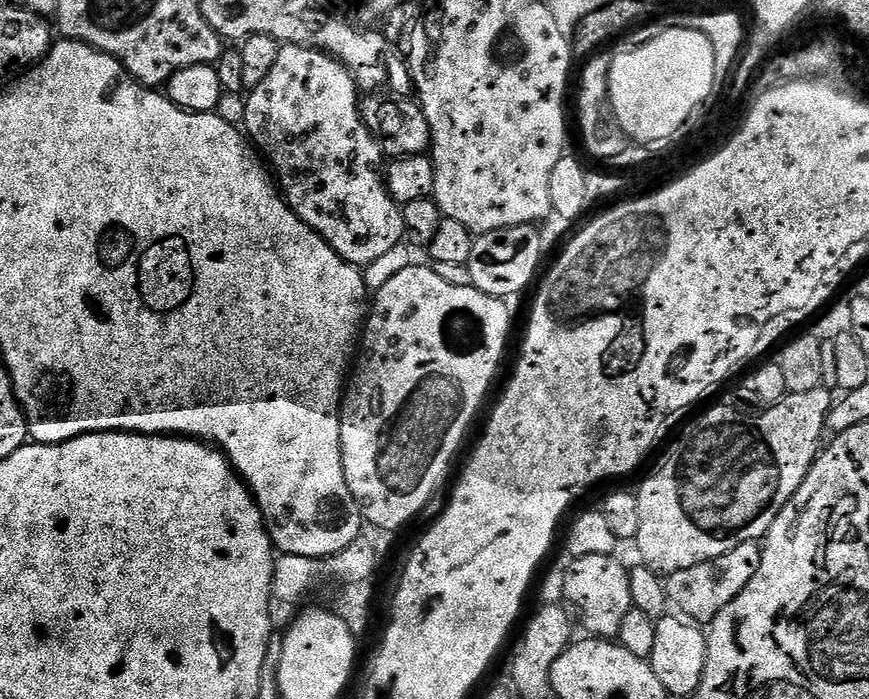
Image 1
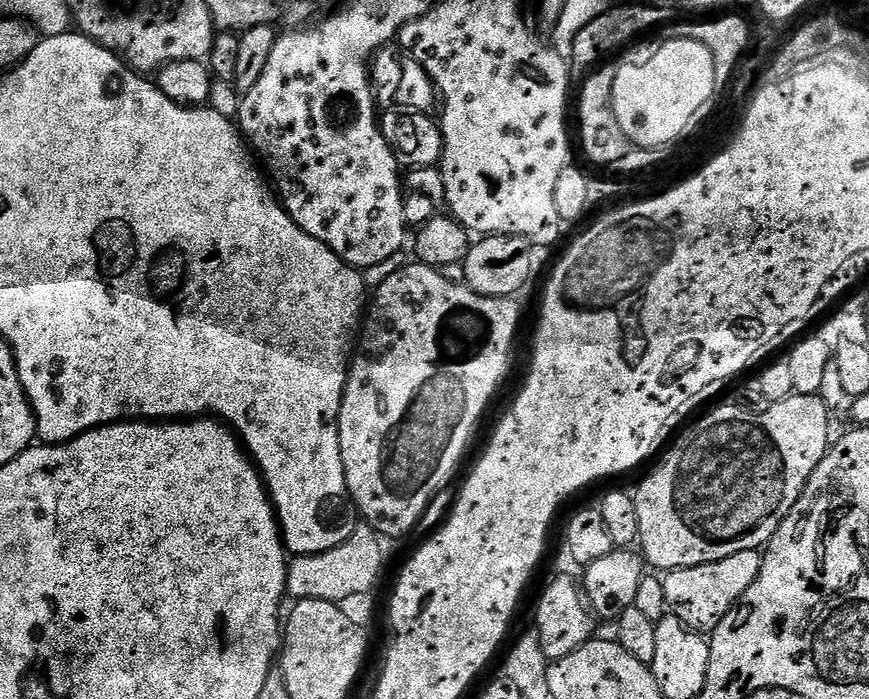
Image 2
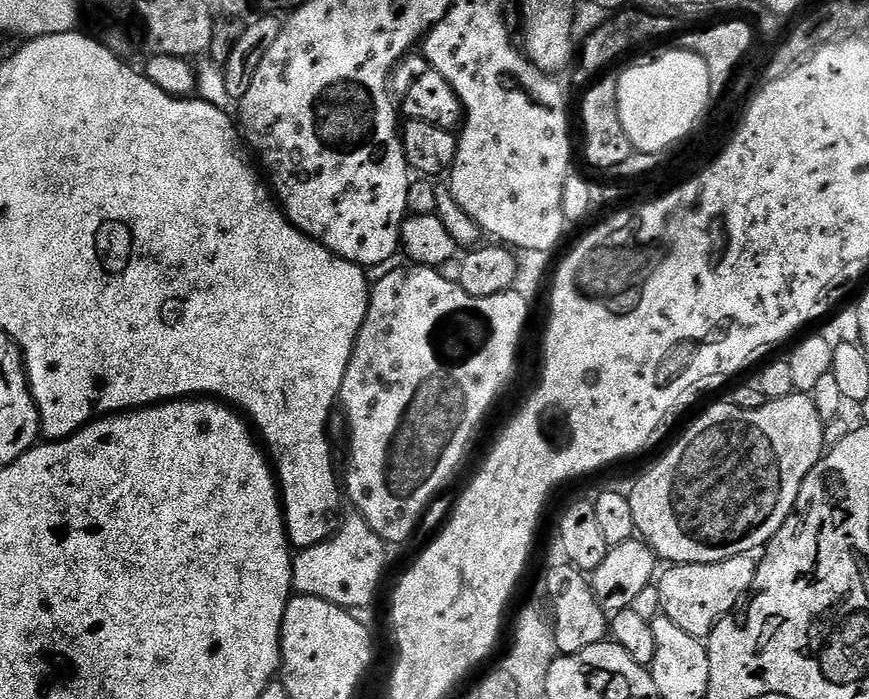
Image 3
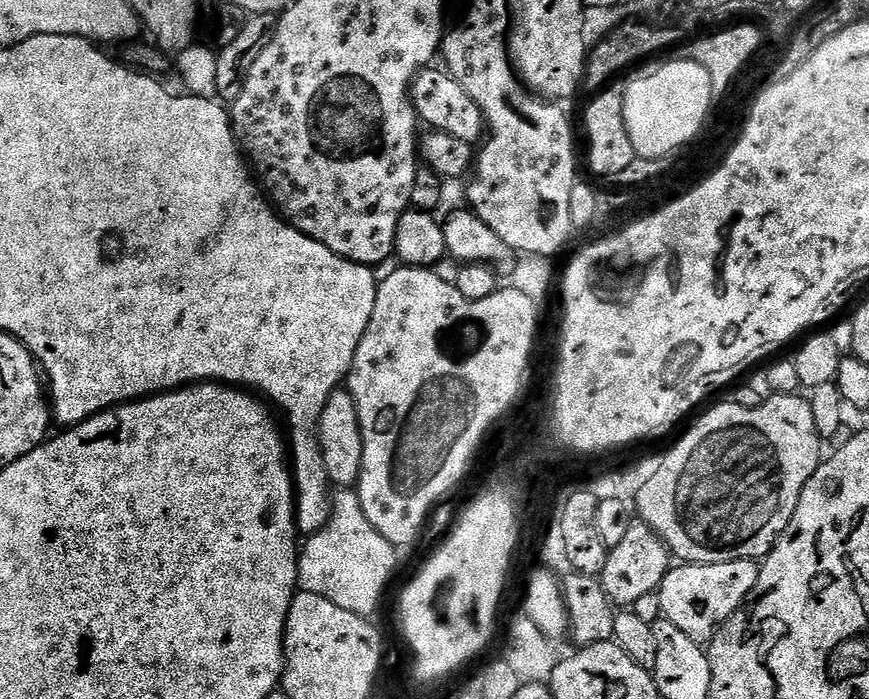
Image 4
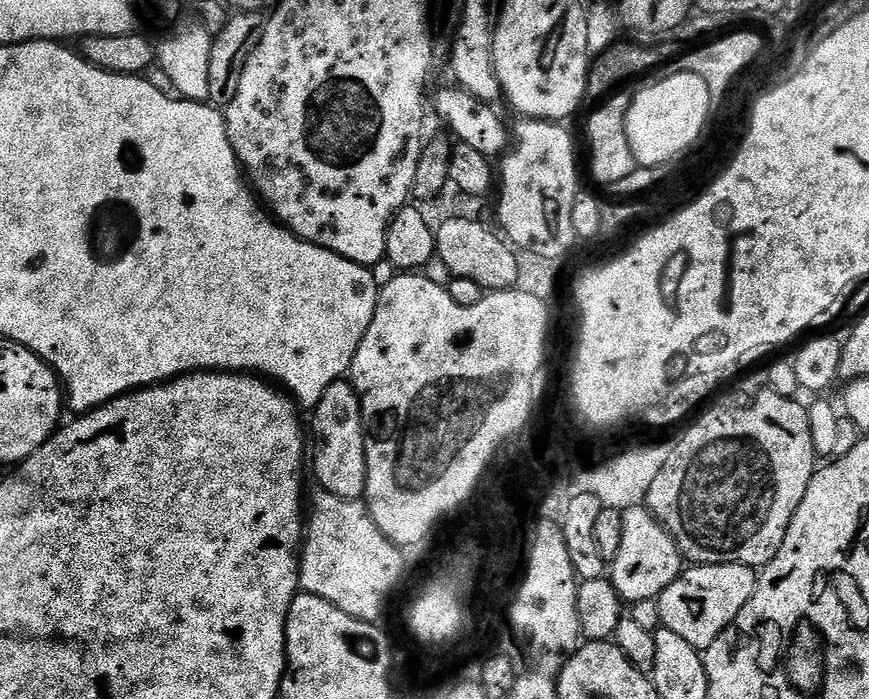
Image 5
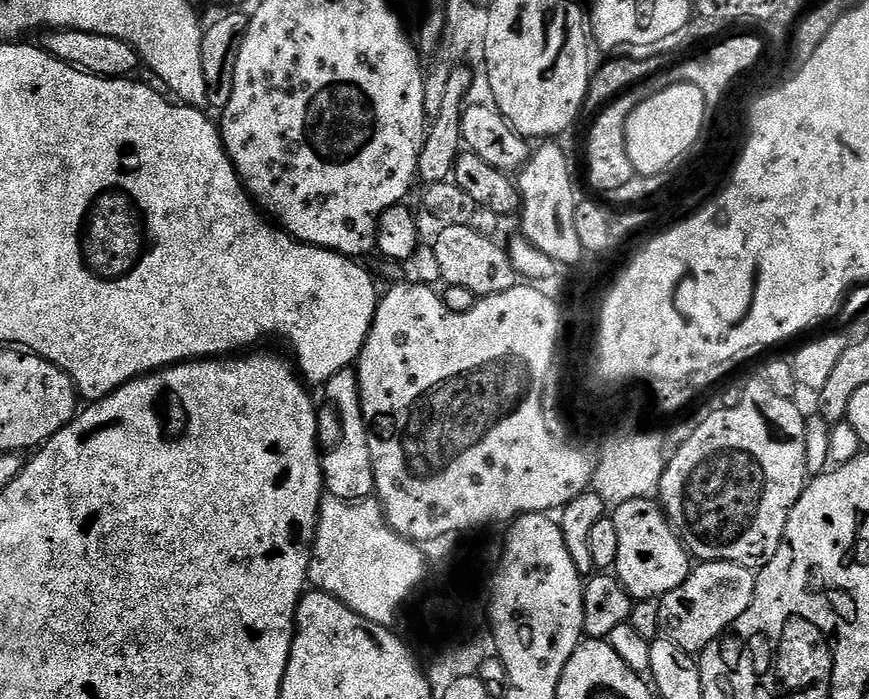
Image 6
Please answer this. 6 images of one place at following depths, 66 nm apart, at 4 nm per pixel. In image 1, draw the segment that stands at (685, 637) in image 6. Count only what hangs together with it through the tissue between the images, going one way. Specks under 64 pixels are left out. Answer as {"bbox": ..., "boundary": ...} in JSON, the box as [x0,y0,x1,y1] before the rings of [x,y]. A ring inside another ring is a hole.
{"bbox":[666,542,762,622],"boundary":[[[742,542],[742,546],[734,546],[734,550],[730,550],[730,554],[722,554],[722,558],[690,566],[690,570],[678,570],[666,580],[669,605],[689,621],[711,622],[726,605],[738,598],[738,594],[742,594],[750,578],[758,574],[758,566],[762,566],[761,545],[757,542]]]}

